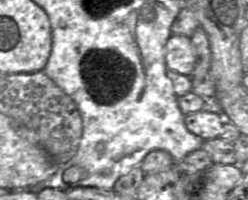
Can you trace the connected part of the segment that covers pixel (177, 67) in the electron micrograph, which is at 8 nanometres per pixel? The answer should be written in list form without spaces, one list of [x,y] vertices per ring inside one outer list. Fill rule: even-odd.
[[[171,35],[166,43],[165,63],[168,69],[190,76],[195,68],[195,50],[190,37]]]

